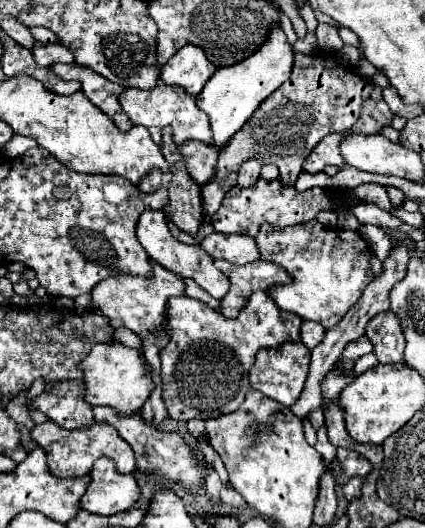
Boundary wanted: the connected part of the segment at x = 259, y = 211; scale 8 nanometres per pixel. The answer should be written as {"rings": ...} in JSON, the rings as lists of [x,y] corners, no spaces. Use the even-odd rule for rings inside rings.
{"rings":[[[258,179],[256,185],[248,187],[248,189],[238,189],[232,187],[226,197],[224,197],[220,209],[214,213],[214,217],[210,217],[210,223],[214,225],[214,229],[218,233],[240,233],[240,235],[250,235],[256,237],[258,229],[268,223],[274,227],[290,227],[290,225],[298,225],[298,223],[308,223],[316,217],[318,211],[332,211],[342,203],[342,195],[340,193],[332,193],[320,187],[312,187],[304,193],[298,193],[294,187],[280,187],[280,181],[266,181],[266,179]]]}

